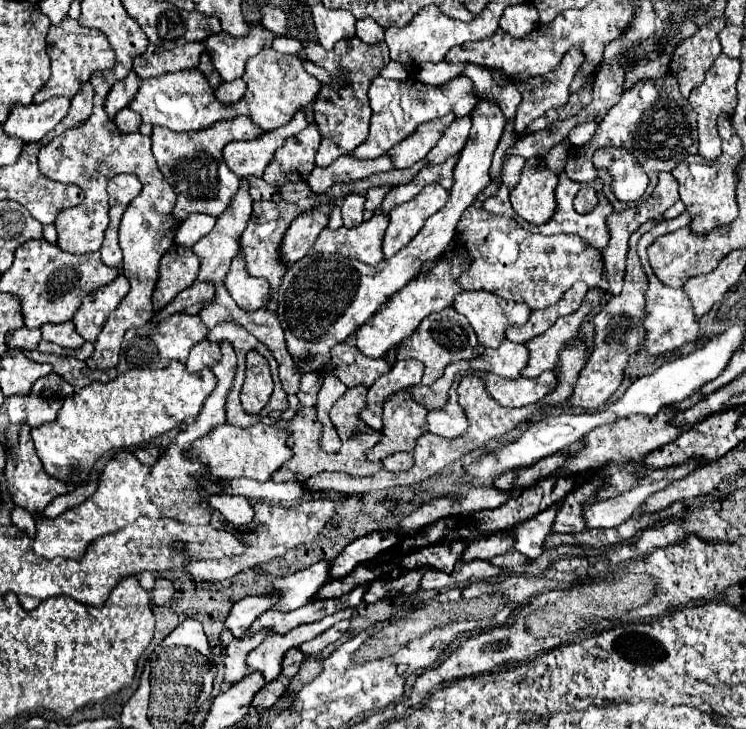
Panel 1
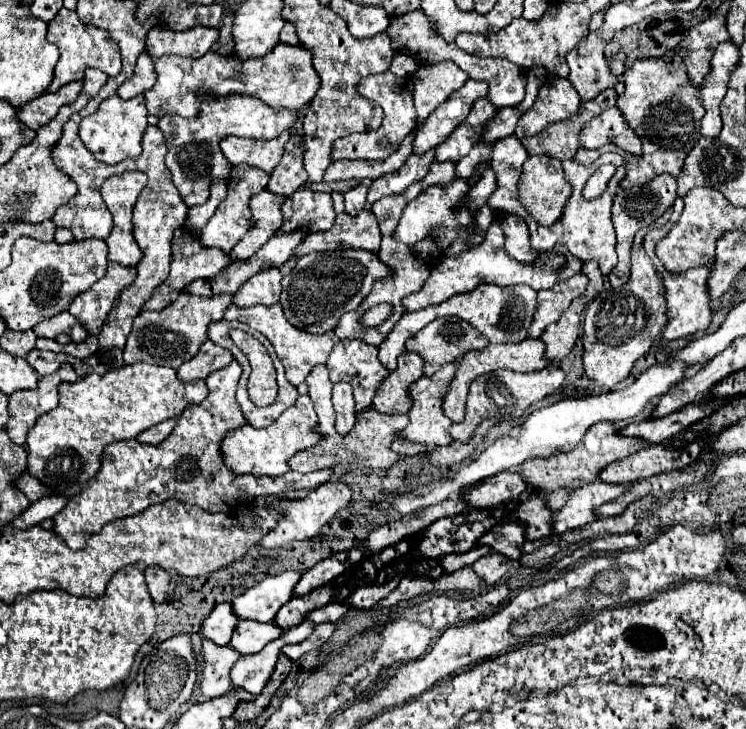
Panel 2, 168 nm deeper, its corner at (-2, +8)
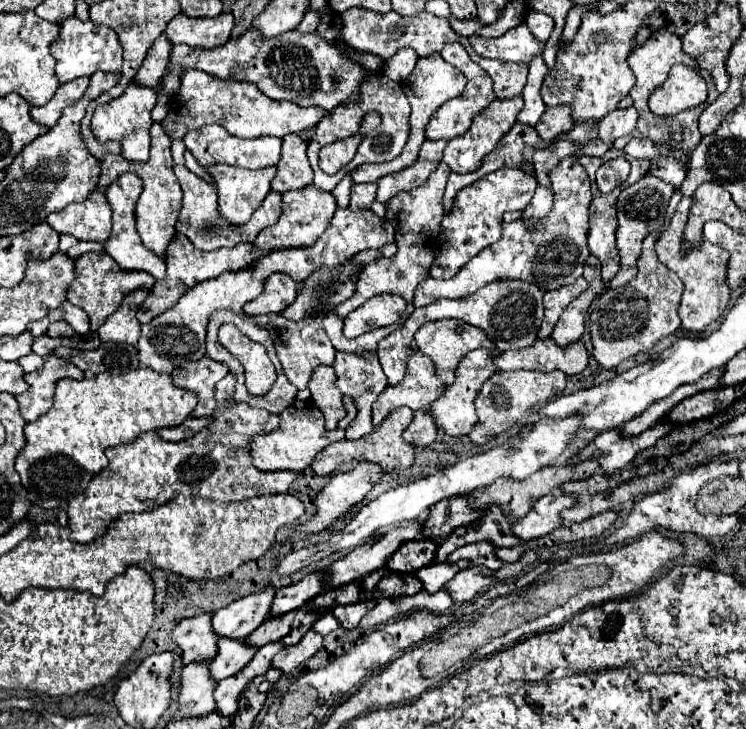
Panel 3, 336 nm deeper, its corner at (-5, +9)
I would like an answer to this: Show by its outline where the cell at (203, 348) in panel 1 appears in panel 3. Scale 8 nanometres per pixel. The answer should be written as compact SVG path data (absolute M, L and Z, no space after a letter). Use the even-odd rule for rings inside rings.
M204 356L198 362L188 362L184 368L176 368L172 372L172 382L176 388L196 392L198 404L194 416L212 416L212 412L216 410L216 382L226 374L228 370L222 364L216 364L214 360L208 360Z

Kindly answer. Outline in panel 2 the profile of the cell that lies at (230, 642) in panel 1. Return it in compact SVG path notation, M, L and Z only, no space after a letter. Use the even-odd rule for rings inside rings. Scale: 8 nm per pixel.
M211 639L203 641L203 679L201 693L205 699L213 699L231 691L231 667L241 655L231 645L213 645Z

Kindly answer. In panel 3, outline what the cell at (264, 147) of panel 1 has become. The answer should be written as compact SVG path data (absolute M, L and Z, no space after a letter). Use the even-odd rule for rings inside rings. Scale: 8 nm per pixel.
M206 124L198 130L188 132L188 136L184 136L184 144L202 166L228 164L228 166L238 166L238 168L246 168L246 170L260 170L260 168L276 166L280 160L280 148L282 148L280 138L260 136L260 138L252 138L252 140L242 140L242 138L228 134L218 124Z

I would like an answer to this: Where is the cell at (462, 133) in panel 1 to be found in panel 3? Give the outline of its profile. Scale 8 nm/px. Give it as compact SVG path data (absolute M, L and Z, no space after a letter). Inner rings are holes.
M516 96L516 98L510 98L510 100L494 100L480 116L476 116L476 120L472 122L472 126L468 128L468 132L464 136L448 142L448 146L444 148L444 158L442 160L456 174L468 174L468 172L478 170L484 156L488 156L496 148L498 140L512 128L512 124L516 122L516 116L522 110L522 106L524 106L522 96Z

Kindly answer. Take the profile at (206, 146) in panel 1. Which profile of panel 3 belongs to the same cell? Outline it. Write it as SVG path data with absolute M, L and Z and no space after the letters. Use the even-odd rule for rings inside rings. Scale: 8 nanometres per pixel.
M188 70L180 76L180 90L176 102L172 104L168 116L162 120L162 128L164 132L168 132L172 140L184 138L186 132L202 128L204 124L220 124L238 138L258 138L258 136L284 138L286 134L292 132L304 132L308 128L316 128L322 116L326 114L330 112L318 106L302 108L288 102L276 102L264 96L252 82L236 82L232 78L220 80L200 70Z

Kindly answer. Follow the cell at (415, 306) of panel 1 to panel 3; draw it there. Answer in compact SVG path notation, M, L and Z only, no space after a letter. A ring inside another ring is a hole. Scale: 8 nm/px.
M564 158L556 170L552 170L552 192L554 192L554 206L546 218L540 220L534 228L528 230L528 226L514 232L514 224L510 230L510 224L504 224L502 238L492 244L492 248L486 248L478 256L474 256L468 266L464 266L454 278L450 280L434 280L428 278L418 284L414 292L414 306L426 306L430 302L436 302L440 298L462 298L468 294L474 294L478 288L504 278L516 278L530 284L536 284L540 290L556 290L560 286L572 284L582 276L582 266L586 258L590 256L588 244L586 244L586 232L588 232L588 206L592 200L590 192L590 178L586 170L578 164L578 160Z

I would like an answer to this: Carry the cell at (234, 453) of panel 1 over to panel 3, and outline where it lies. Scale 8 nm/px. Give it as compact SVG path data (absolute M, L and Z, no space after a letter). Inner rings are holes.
M294 402L280 414L280 426L272 434L256 436L250 446L250 456L256 468L264 472L274 470L292 470L302 472L310 468L314 456L324 450L328 444L344 438L344 430L324 430L324 416L312 402Z

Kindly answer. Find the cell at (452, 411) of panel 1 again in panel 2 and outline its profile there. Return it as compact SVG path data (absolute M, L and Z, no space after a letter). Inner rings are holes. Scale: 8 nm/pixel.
M551 365L545 367L541 371L533 371L533 373L515 373L515 371L491 371L485 375L479 375L471 387L469 387L469 395L467 395L467 407L465 407L465 419L461 423L451 423L449 427L449 435L455 441L469 441L469 437L473 435L473 429L485 419L485 417L499 417L499 419L519 419L523 415L523 411L543 399L545 395L553 393L555 389L559 389L563 385L565 373Z

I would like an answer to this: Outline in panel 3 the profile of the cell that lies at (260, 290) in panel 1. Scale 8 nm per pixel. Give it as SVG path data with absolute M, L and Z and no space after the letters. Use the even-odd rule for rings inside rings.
M270 276L268 284L264 284L264 296L258 296L256 300L248 302L244 306L244 312L250 316L258 314L272 314L272 312L282 312L286 306L294 302L298 294L296 282L290 276Z

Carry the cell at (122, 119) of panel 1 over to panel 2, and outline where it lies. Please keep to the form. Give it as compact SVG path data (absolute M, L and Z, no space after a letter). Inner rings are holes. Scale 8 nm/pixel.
M113 95L101 103L97 113L81 121L79 135L87 149L91 149L99 161L119 163L123 159L137 157L141 153L141 135L145 129L147 129L147 107L143 95L137 95L129 101L123 101L117 95Z

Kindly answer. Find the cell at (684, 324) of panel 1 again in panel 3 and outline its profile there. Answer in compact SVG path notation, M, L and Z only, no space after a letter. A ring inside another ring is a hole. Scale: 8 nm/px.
M684 196L680 200L666 232L662 232L660 240L656 242L656 254L658 254L660 262L666 264L672 272L676 272L680 276L680 280L684 282L684 286L686 286L686 290L682 294L682 304L680 304L682 328L692 330L692 332L700 332L710 322L718 320L724 314L724 310L728 308L730 286L726 282L726 270L728 270L730 254L724 248L710 244L704 236L702 236L698 246L688 246L686 244L684 228L686 228L686 222L688 222L690 206L692 206L692 198Z

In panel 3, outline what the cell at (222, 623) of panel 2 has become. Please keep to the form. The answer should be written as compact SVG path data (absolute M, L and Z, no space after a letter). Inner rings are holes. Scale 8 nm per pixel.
M212 614L182 620L172 630L172 642L182 650L182 666L212 660L216 656L216 640L218 636L212 636Z

